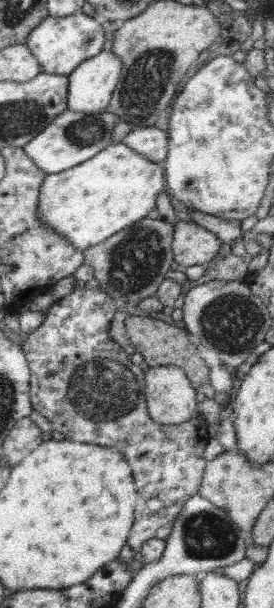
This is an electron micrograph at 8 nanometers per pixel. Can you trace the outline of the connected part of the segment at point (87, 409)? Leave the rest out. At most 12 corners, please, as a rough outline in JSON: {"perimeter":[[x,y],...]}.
{"perimeter":[[75,288],[21,348],[33,409],[116,448],[139,495],[130,566],[198,494],[211,437],[151,419],[110,337],[122,302]]}

